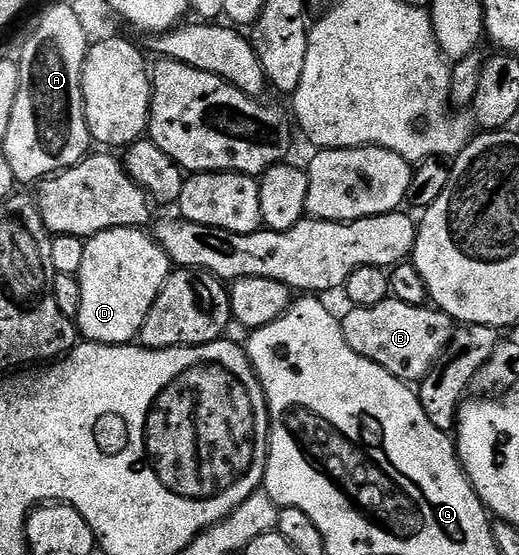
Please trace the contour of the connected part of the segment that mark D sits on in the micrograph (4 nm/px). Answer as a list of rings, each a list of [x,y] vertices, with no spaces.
[[[110,228],[90,237],[85,243],[85,258],[81,258],[79,285],[81,286],[81,310],[77,317],[77,328],[88,341],[97,344],[130,344],[136,339],[173,265],[165,250],[155,241],[154,235],[143,228]]]

